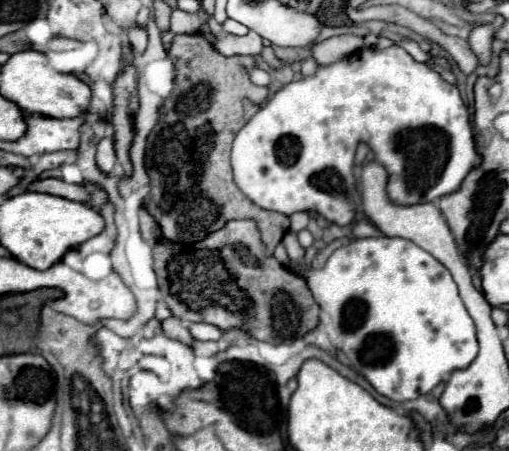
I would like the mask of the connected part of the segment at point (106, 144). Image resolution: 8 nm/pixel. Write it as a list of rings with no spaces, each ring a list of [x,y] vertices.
[[[102,138],[100,146],[98,146],[98,154],[96,154],[96,162],[100,166],[100,170],[110,172],[116,164],[116,152],[114,152],[114,138]]]

